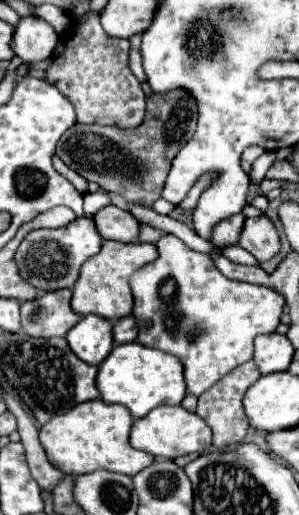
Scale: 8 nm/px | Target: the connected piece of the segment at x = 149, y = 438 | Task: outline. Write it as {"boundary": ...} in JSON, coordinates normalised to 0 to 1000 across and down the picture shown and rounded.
{"boundary":[[[609,786],[589,790],[522,790],[482,814],[455,814],[435,837],[435,864],[448,872],[488,876],[515,887],[582,891],[649,876],[689,876],[709,864],[709,837],[656,802],[622,798]]]}

